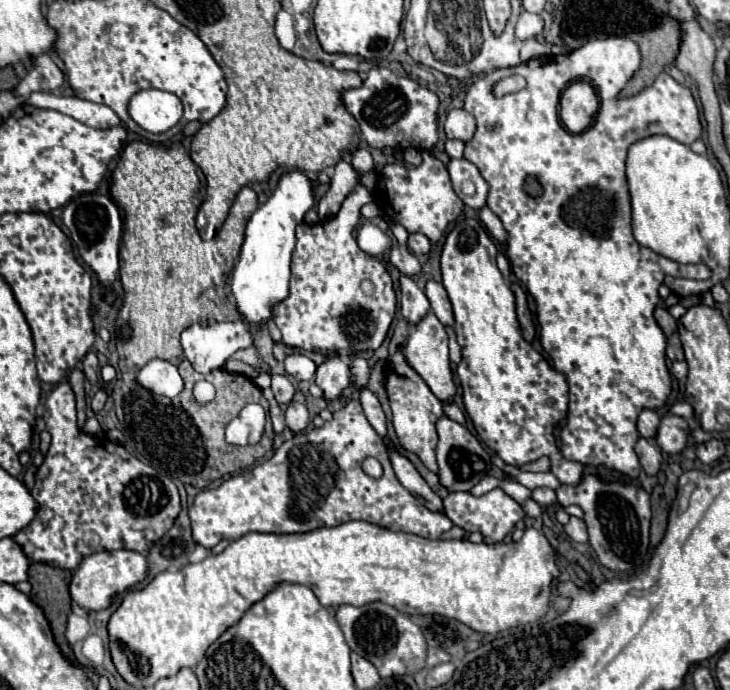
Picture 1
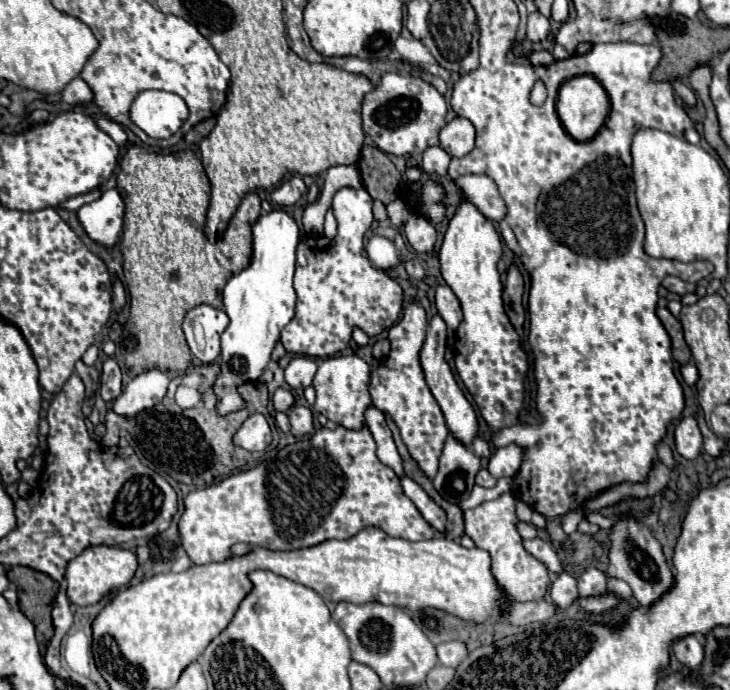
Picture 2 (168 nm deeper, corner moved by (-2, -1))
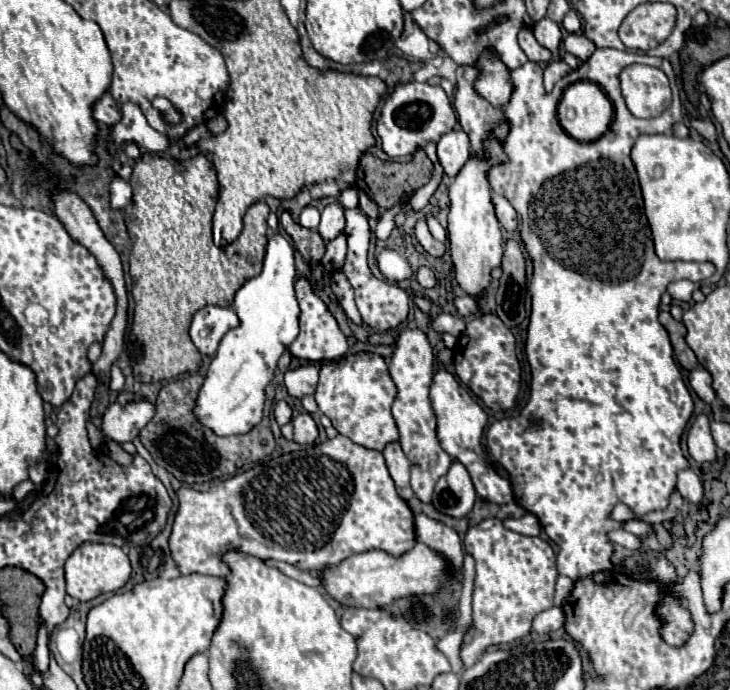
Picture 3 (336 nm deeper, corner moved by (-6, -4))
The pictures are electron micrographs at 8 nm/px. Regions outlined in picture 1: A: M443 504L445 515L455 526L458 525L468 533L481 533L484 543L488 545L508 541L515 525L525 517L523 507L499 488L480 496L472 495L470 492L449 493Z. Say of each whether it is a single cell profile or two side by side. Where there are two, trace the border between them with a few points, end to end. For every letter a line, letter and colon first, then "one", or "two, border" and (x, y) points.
A: one

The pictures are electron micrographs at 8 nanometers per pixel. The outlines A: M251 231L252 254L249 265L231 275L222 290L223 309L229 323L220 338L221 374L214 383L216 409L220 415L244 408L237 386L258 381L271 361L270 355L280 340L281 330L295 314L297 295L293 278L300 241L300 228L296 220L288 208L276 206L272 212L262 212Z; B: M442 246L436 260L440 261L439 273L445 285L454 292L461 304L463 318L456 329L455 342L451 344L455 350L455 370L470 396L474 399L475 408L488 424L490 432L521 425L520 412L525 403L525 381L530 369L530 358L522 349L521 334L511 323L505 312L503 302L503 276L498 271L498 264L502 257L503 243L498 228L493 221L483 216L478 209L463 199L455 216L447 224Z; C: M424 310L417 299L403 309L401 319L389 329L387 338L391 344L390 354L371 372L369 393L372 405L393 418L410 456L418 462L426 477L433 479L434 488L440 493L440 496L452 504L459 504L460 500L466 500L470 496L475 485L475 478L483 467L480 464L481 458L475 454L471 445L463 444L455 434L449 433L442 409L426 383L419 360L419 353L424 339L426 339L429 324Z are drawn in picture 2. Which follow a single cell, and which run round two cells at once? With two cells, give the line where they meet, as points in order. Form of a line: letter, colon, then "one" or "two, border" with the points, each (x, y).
A: one
B: one
C: two, border (449, 433), (444, 439), (438, 457), (437, 470), (432, 478)

